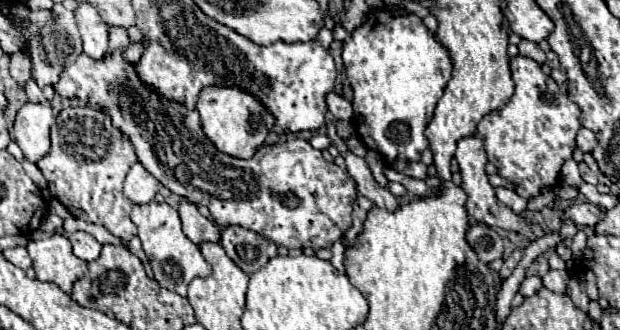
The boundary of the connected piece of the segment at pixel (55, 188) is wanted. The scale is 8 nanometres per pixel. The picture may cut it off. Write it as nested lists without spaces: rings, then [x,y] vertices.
[[[68,106],[58,114],[58,126],[50,130],[52,148],[36,164],[48,180],[48,190],[58,198],[72,216],[100,224],[114,236],[130,240],[136,234],[136,226],[130,220],[132,202],[122,192],[122,182],[136,162],[130,140],[112,126],[110,116],[94,108]]]

